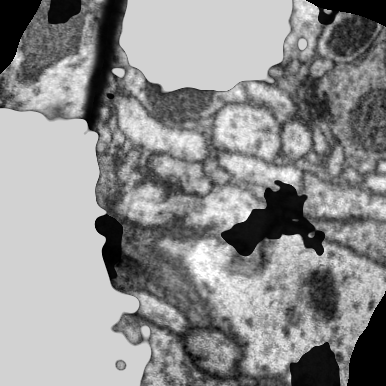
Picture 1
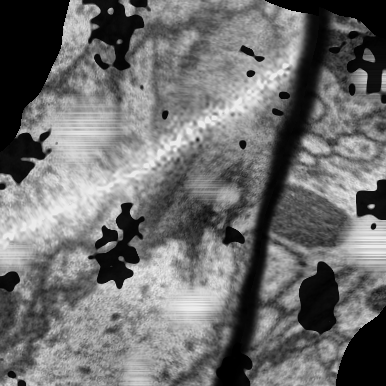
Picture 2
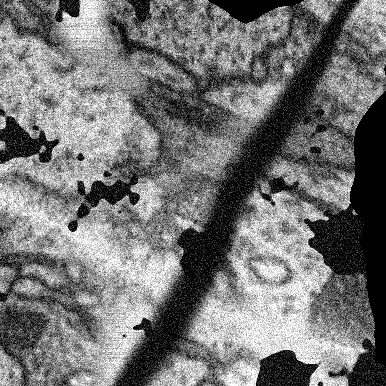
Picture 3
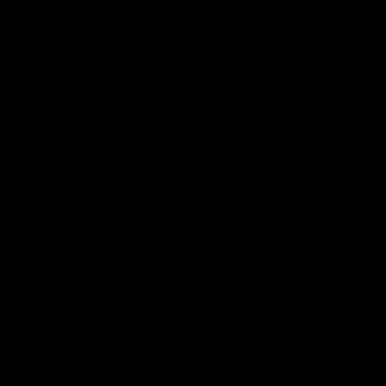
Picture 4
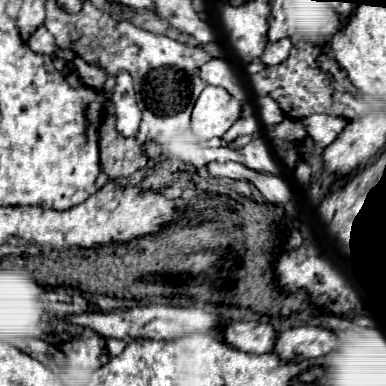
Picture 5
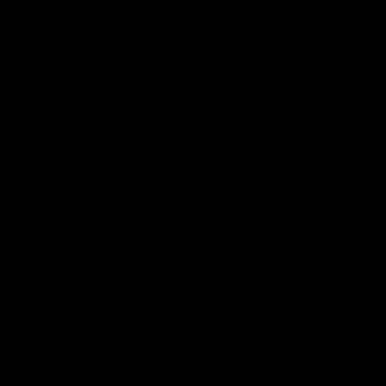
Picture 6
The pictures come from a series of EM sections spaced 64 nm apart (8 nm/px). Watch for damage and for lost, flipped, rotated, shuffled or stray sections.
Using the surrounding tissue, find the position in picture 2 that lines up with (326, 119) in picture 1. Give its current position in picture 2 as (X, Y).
(267, 364)

